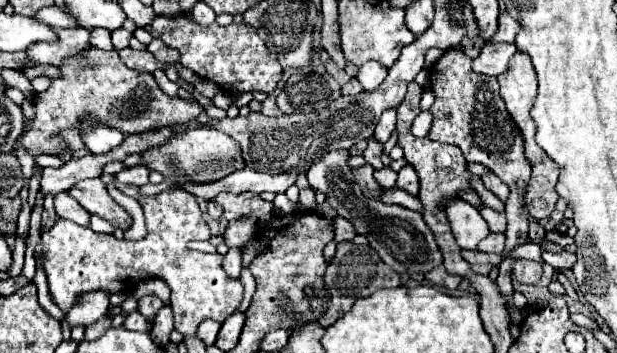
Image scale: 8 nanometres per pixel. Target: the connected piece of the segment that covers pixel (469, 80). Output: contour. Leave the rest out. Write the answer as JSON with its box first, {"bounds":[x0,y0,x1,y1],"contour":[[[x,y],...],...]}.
{"bounds":[429,49,531,253],"contour":[[[449,49],[441,55],[441,59],[431,67],[429,79],[435,95],[435,103],[431,107],[433,125],[429,131],[429,139],[457,145],[465,153],[465,159],[471,163],[481,163],[489,167],[501,181],[505,181],[511,189],[509,201],[505,203],[507,215],[507,245],[505,253],[525,243],[527,237],[527,207],[523,201],[525,185],[531,173],[531,165],[523,155],[523,137],[513,123],[511,115],[505,109],[503,99],[499,97],[497,77],[477,75],[471,69],[471,57],[467,57],[461,49]]]}

